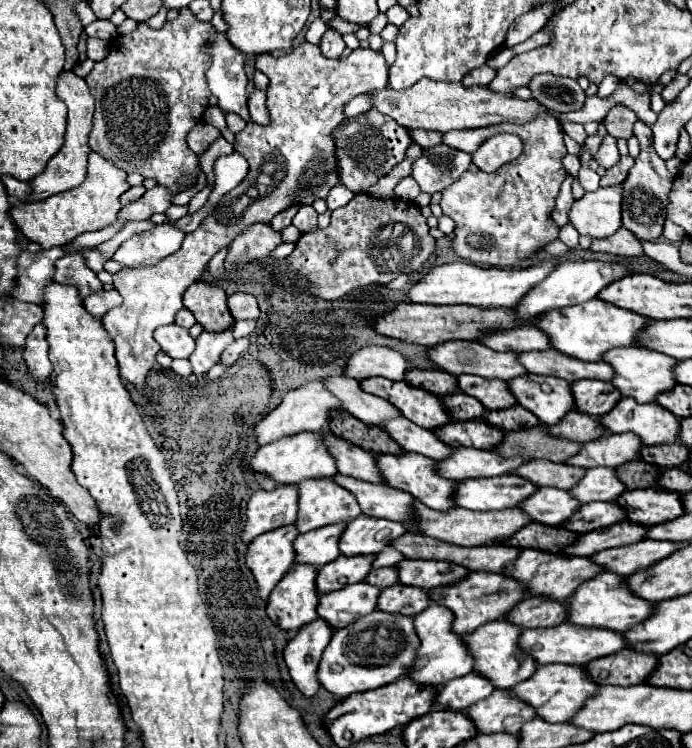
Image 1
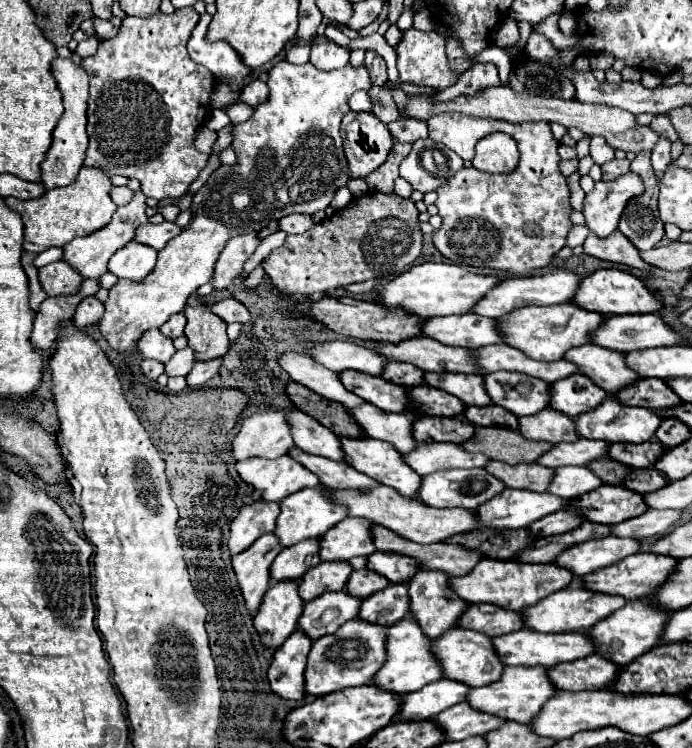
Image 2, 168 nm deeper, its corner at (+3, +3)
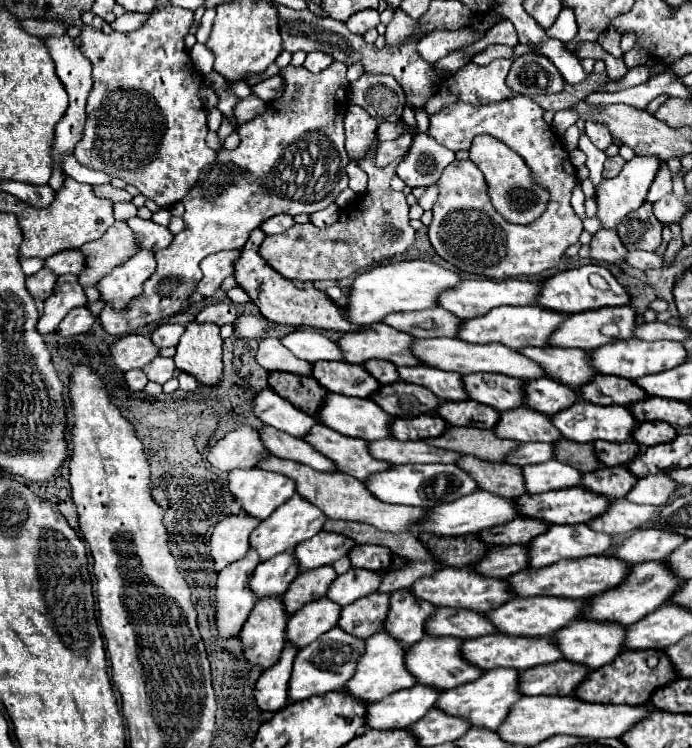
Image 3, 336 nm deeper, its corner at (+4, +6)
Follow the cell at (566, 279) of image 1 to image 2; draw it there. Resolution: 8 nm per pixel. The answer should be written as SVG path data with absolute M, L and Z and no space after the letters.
M556 269L552 273L546 275L536 275L536 277L512 277L512 279L504 279L500 281L500 285L496 285L496 289L490 289L484 299L480 299L472 311L476 315L484 315L484 317L492 317L498 319L518 307L526 307L526 305L554 305L554 303L568 303L572 301L578 285L580 285L582 277L578 273L572 271L562 271Z

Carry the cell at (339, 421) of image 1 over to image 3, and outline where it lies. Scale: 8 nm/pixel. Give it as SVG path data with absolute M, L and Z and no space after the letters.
M271 372L269 386L279 396L289 400L295 408L303 410L313 418L317 418L319 408L323 406L325 396L329 394L323 386L319 386L319 382L315 382L315 378L299 378L287 372Z

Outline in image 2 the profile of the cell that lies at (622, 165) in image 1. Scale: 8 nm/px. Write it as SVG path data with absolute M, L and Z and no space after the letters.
M612 159L602 165L602 179L612 181L624 173L630 171L630 161L628 159Z

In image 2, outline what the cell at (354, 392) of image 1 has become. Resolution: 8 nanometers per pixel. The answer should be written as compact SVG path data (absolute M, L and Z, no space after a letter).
M284 351L278 359L278 365L290 375L292 381L302 383L304 387L312 389L314 393L318 393L330 401L342 403L346 409L354 409L364 403L358 395L344 389L344 385L340 383L336 373L322 367L308 355L302 355L296 351Z

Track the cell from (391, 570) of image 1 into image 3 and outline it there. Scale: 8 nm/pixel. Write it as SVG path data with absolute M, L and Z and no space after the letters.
M351 568L349 572L335 578L335 582L331 584L331 588L327 592L327 598L331 598L333 602L339 602L341 606L347 606L371 592L377 592L379 584L381 584L379 572Z

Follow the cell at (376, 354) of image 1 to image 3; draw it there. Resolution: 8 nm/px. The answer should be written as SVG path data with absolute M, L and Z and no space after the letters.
M295 330L281 338L283 346L289 348L295 356L317 362L317 360L343 360L343 350L337 342L329 340L321 332L309 332L309 330Z

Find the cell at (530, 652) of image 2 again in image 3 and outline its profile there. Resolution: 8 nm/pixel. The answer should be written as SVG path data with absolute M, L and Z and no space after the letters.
M491 634L491 636L479 636L473 640L463 642L463 656L479 666L481 670L491 670L491 668L519 668L527 670L531 666L539 664L551 664L559 658L563 658L563 652L559 646L553 642L553 638L527 638L527 636L507 636L507 634Z

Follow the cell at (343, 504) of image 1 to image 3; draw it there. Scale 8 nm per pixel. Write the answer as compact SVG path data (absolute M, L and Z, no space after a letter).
M295 494L295 498L291 498L291 502L285 502L283 506L279 506L279 510L275 510L275 514L271 514L271 518L261 522L253 530L251 546L259 552L261 560L269 560L269 558L273 558L275 554L281 554L281 552L293 552L297 544L301 544L303 540L309 540L311 536L321 532L325 522L327 522L327 516L323 516L321 510L317 510L303 496Z

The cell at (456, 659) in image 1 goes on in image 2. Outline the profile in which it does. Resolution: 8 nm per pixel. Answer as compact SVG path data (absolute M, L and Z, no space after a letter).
M412 617L398 621L396 625L388 627L388 661L380 667L380 673L374 677L374 685L382 691L390 691L396 695L406 695L412 691L422 689L424 685L442 679L442 669L430 651L432 641L420 631Z

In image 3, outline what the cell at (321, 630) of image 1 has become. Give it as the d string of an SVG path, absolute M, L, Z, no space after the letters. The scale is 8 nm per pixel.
M287 642L283 652L281 652L279 662L275 662L271 668L263 670L261 678L257 680L257 688L255 688L257 706L261 710L277 712L283 706L287 706L293 658L295 658L297 652L299 652L299 648L293 646L291 642Z

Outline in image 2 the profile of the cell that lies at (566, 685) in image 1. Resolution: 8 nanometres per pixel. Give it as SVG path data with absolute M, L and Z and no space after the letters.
M504 667L504 673L498 681L472 689L472 693L468 693L466 701L468 705L472 705L476 711L482 713L490 713L496 715L504 721L516 721L516 723L530 723L532 717L538 715L540 707L556 693L554 685L550 683L546 669L544 667L536 667L536 669L520 669L520 667Z

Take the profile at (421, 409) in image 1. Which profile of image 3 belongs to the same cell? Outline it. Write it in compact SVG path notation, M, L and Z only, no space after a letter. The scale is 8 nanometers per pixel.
M315 362L313 366L315 380L329 392L369 398L375 394L381 384L361 366L349 362Z

